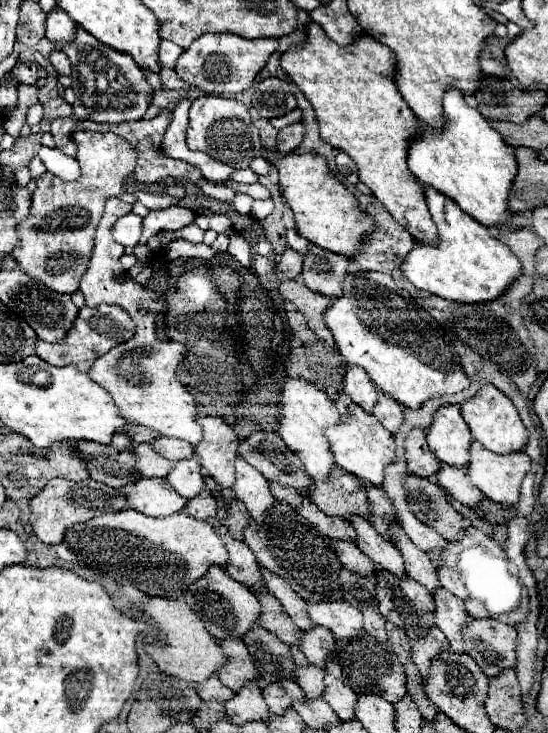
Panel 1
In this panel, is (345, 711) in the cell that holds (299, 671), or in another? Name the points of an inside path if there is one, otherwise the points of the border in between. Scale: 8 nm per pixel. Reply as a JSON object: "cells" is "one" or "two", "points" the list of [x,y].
{"cells":"two","points":[[321,697],[325,688],[325,684],[323,681],[325,672],[323,667]]}

